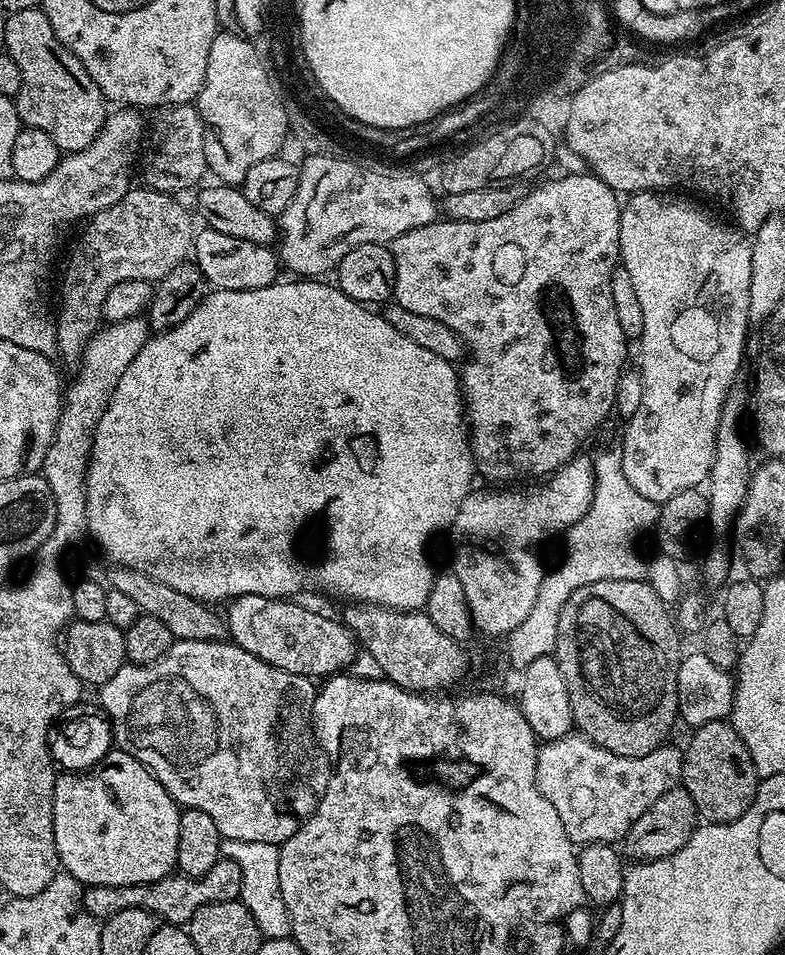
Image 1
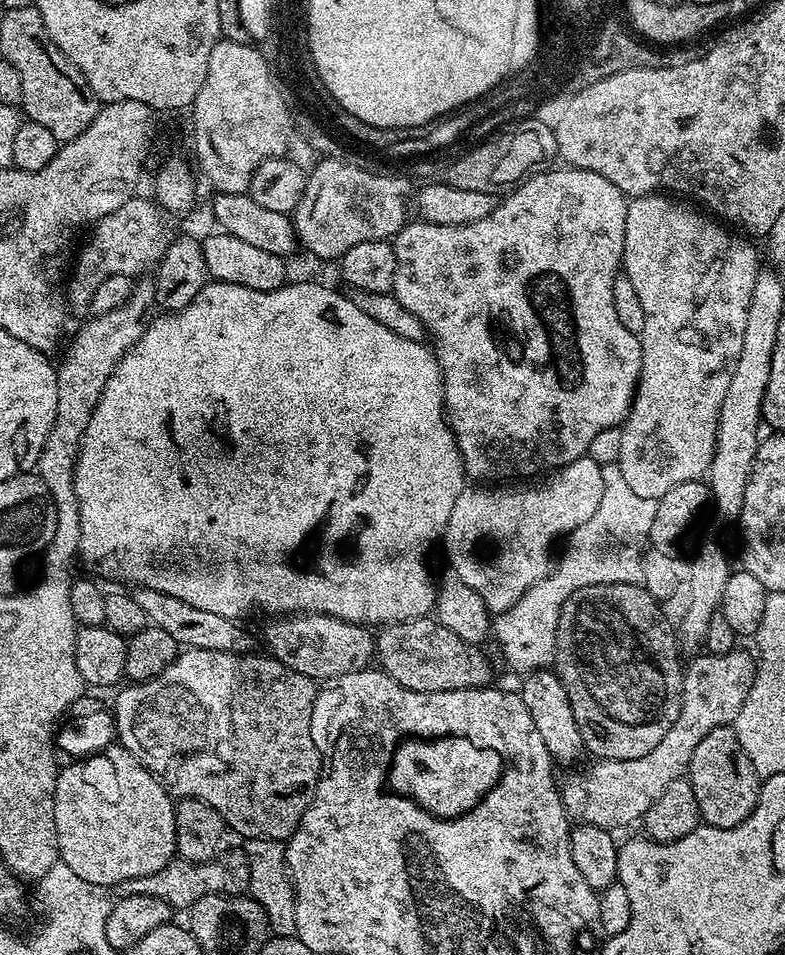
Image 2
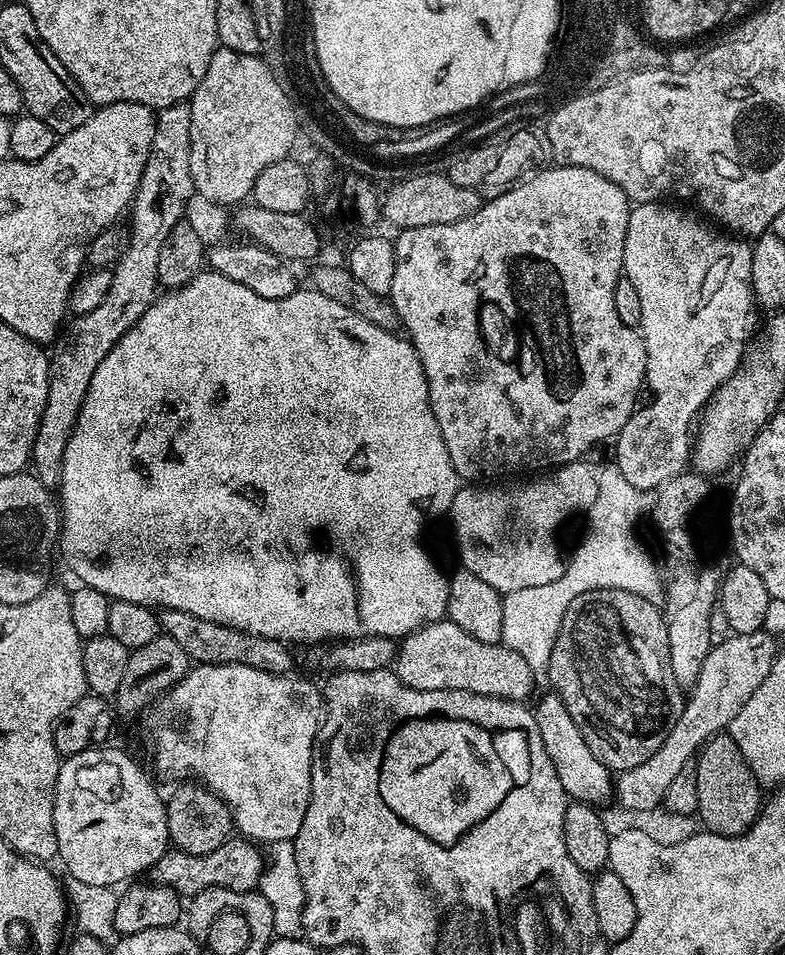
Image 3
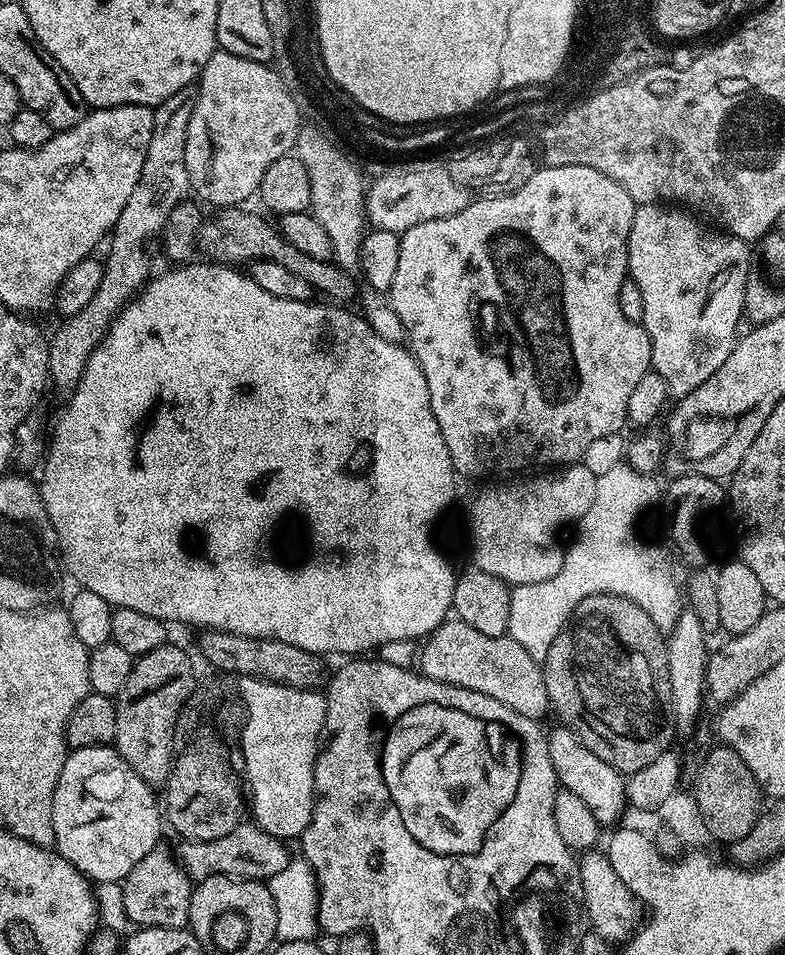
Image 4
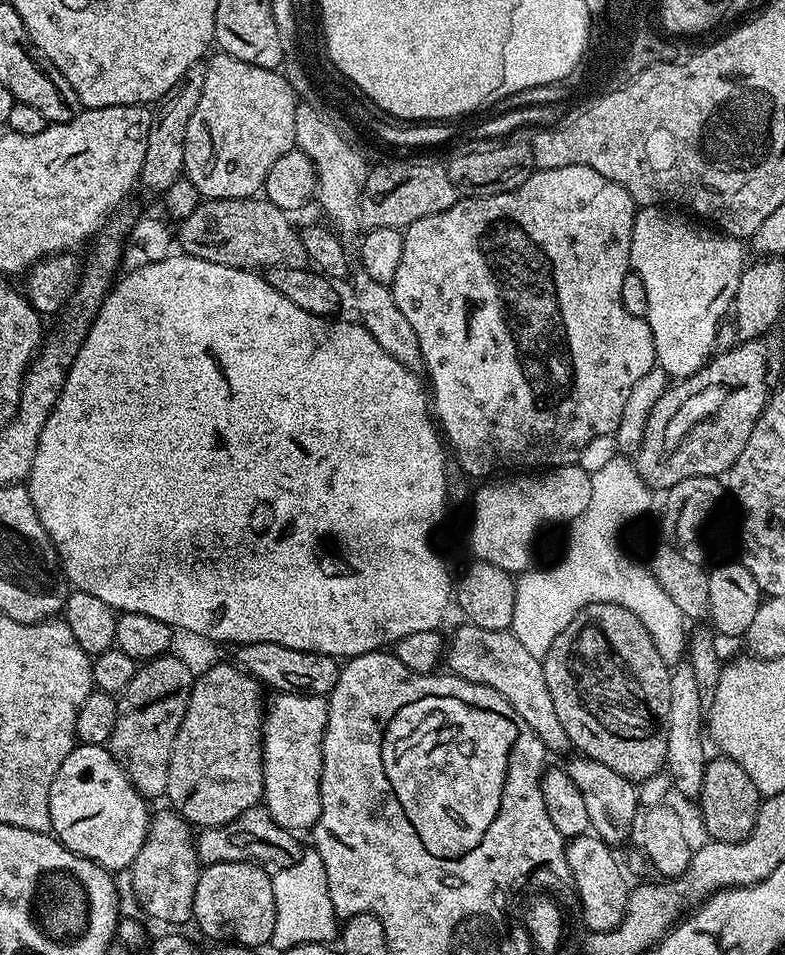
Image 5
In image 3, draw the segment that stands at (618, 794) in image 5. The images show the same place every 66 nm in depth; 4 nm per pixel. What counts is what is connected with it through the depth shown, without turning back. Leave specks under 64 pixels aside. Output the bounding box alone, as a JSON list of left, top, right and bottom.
[534,690,614,806]

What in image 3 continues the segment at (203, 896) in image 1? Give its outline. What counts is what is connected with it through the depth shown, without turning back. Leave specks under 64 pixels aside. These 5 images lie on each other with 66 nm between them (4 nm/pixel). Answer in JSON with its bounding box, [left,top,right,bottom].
[151,838,262,898]

